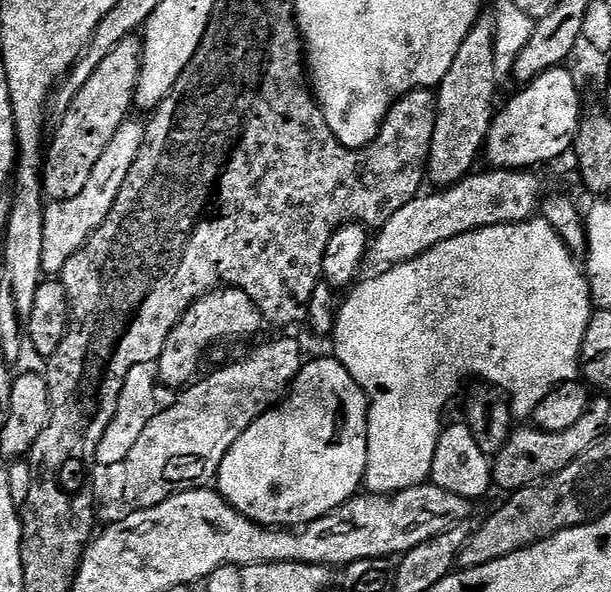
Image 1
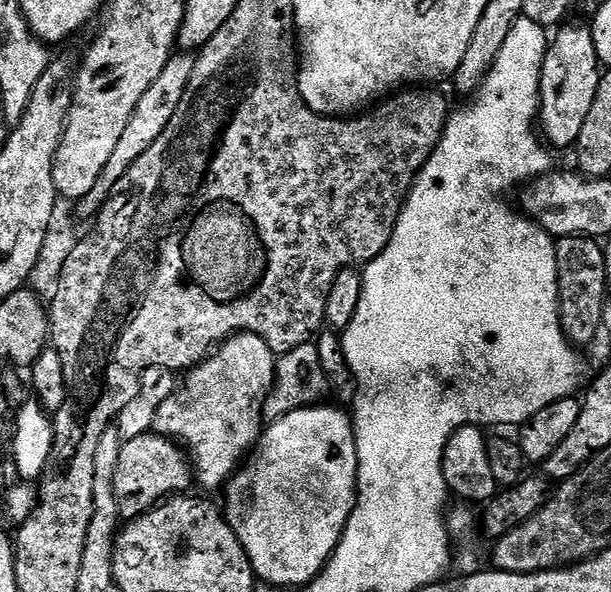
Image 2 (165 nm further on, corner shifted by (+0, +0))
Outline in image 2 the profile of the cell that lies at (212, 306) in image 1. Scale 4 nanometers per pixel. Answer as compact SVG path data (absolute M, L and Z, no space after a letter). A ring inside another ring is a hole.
M238 332L219 345L207 360L195 365L183 377L176 391L170 394L170 398L166 398L162 406L158 406L158 414L152 423L155 435L164 436L186 449L197 485L223 489L232 473L240 467L245 457L251 453L256 441L260 439L262 425L266 420L264 400L276 378L277 359L277 353L273 352L270 346L266 346L266 342L258 338L258 334Z

